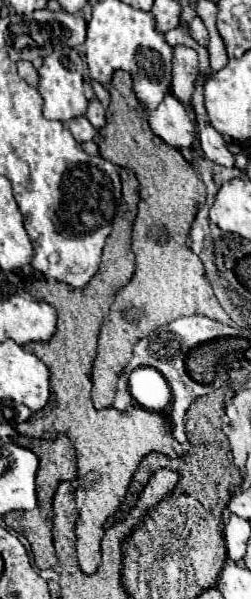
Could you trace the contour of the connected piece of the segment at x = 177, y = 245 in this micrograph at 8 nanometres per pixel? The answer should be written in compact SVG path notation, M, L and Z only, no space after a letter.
M114 72L108 90L114 100L118 98L118 104L108 106L106 126L94 136L94 142L98 144L104 160L122 168L134 168L140 182L140 200L131 238L131 250L136 254L136 272L116 294L116 300L110 306L110 324L102 324L98 338L98 354L92 368L92 402L96 410L112 406L116 382L132 358L132 346L140 338L148 336L150 330L192 314L234 326L216 302L212 286L204 274L202 260L188 246L188 232L196 212L204 205L209 207L203 181L180 150L168 146L162 138L152 134L148 114L132 90L132 78L128 72Z

